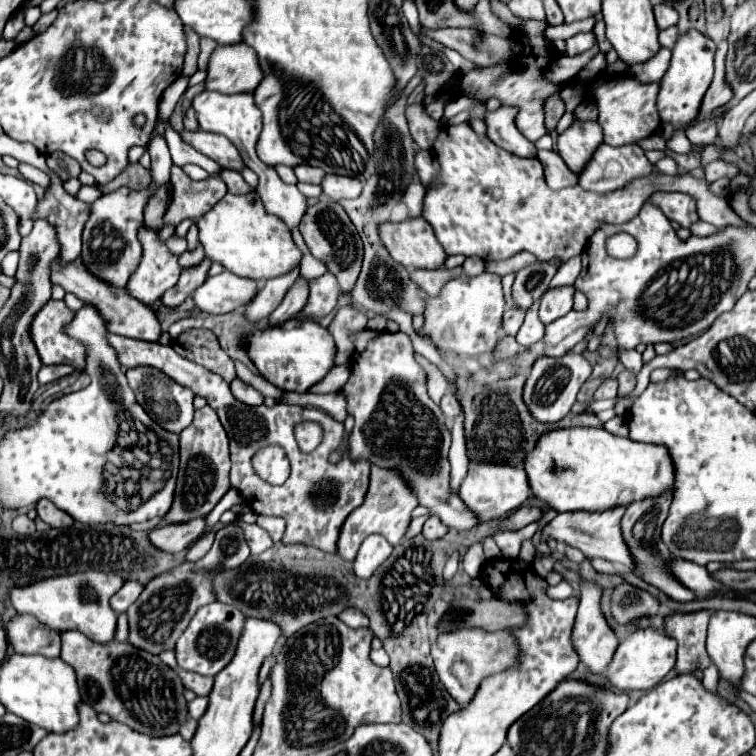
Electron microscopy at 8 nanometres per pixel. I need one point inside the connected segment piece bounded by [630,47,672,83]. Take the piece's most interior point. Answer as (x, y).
(653, 70)

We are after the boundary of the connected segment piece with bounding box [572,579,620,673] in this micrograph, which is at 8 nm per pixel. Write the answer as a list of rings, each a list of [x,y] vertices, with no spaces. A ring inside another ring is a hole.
[[[580,581],[580,609],[578,609],[578,617],[576,617],[576,625],[574,625],[574,647],[576,653],[580,655],[580,661],[592,671],[592,673],[604,673],[604,669],[610,665],[612,655],[618,647],[618,635],[612,631],[612,627],[608,625],[602,609],[600,609],[600,599],[602,599],[602,587],[592,583],[592,581]]]

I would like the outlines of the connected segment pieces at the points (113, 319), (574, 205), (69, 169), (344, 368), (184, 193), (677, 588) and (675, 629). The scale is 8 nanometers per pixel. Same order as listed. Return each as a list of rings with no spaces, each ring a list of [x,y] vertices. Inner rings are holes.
[[[56,259],[52,263],[52,283],[60,285],[64,291],[74,293],[78,299],[96,307],[102,319],[106,321],[106,327],[110,333],[132,337],[132,339],[142,339],[142,341],[158,341],[162,335],[156,311],[152,307],[140,305],[138,301],[132,301],[132,297],[128,299],[126,289],[112,289],[110,285],[104,285],[104,281],[96,281],[96,277],[84,271],[84,265],[80,265],[80,259],[76,259],[72,265],[66,265],[64,269],[60,269],[60,259]]]
[[[468,123],[450,127],[448,133],[434,143],[438,161],[440,161],[440,171],[434,181],[426,189],[424,195],[424,209],[422,217],[432,225],[436,239],[444,247],[446,255],[478,255],[482,259],[508,259],[514,257],[520,251],[528,251],[536,255],[538,261],[552,261],[558,259],[560,263],[566,263],[568,259],[580,255],[584,251],[586,241],[594,235],[594,231],[602,223],[626,223],[630,221],[644,201],[656,193],[656,191],[682,191],[688,193],[696,199],[698,203],[698,215],[702,221],[708,221],[716,225],[718,229],[724,227],[740,227],[744,225],[742,219],[732,211],[726,199],[720,199],[712,193],[708,193],[708,181],[706,179],[696,179],[692,175],[658,175],[650,173],[646,177],[638,177],[632,183],[628,183],[622,189],[616,189],[612,193],[588,193],[580,189],[580,185],[568,187],[564,191],[552,191],[546,181],[544,181],[544,169],[536,157],[518,157],[512,155],[500,147],[496,147],[486,135],[476,135]]]
[[[50,153],[46,157],[46,163],[58,177],[62,177],[62,181],[66,181],[70,177],[78,177],[82,171],[78,161],[72,161],[72,157],[68,157],[64,153]]]
[[[338,365],[334,369],[330,369],[328,375],[322,381],[312,385],[308,389],[308,393],[332,393],[332,391],[338,391],[344,379],[348,379],[348,365]]]
[[[178,165],[172,167],[172,185],[174,197],[164,217],[164,221],[172,225],[178,225],[188,217],[196,219],[198,215],[208,213],[226,195],[226,183],[222,179],[210,177],[204,181],[192,181]]]
[[[664,491],[658,497],[646,497],[644,501],[630,503],[626,507],[624,517],[622,517],[622,533],[624,533],[624,539],[628,541],[628,547],[632,549],[632,555],[642,565],[638,575],[646,583],[650,583],[656,589],[660,589],[662,593],[666,593],[670,599],[688,603],[688,601],[694,601],[696,595],[688,593],[688,589],[684,589],[684,585],[676,585],[676,581],[672,581],[672,577],[668,577],[668,573],[664,573],[664,569],[660,569],[660,565],[664,565],[664,557],[672,557],[668,547],[660,539],[660,529],[662,529],[662,523],[666,519],[666,515],[668,515],[668,505],[670,503],[672,503],[672,493],[670,491]]]
[[[698,611],[666,617],[666,633],[678,641],[678,661],[674,667],[678,673],[692,673],[710,665],[710,657],[706,653],[706,627],[710,615],[710,611]]]

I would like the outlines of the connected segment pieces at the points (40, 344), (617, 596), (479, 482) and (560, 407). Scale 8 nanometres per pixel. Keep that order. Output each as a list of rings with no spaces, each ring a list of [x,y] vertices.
[[[48,301],[32,321],[32,339],[44,365],[68,363],[84,371],[84,345],[64,333],[64,325],[72,319],[72,311],[64,301]]]
[[[622,583],[612,595],[612,615],[618,623],[630,623],[642,615],[654,615],[660,611],[660,601],[648,591]]]
[[[470,463],[468,473],[460,485],[460,497],[472,509],[482,523],[502,519],[522,507],[522,503],[530,497],[528,477],[522,467],[514,465],[494,465],[494,463]]]
[[[566,353],[564,357],[542,357],[530,369],[526,387],[524,387],[524,401],[530,413],[538,421],[560,421],[574,405],[576,395],[582,383],[592,375],[590,361],[580,353]]]

